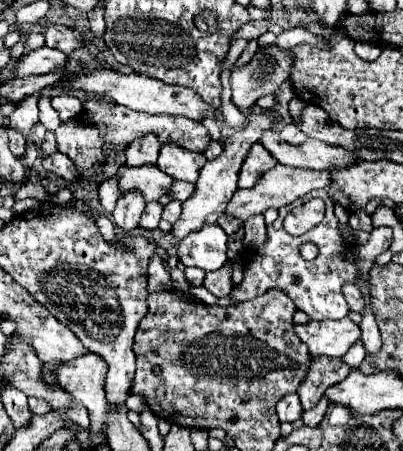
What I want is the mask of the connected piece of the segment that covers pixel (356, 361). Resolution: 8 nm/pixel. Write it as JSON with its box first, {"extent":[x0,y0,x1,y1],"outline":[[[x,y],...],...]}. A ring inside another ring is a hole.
{"extent":[342,339,366,369],"outline":[[[358,339],[358,341],[348,349],[348,353],[346,353],[342,359],[344,359],[352,369],[358,369],[360,363],[362,363],[362,359],[364,359],[364,355],[366,355],[364,343],[362,343],[362,339]]]}

